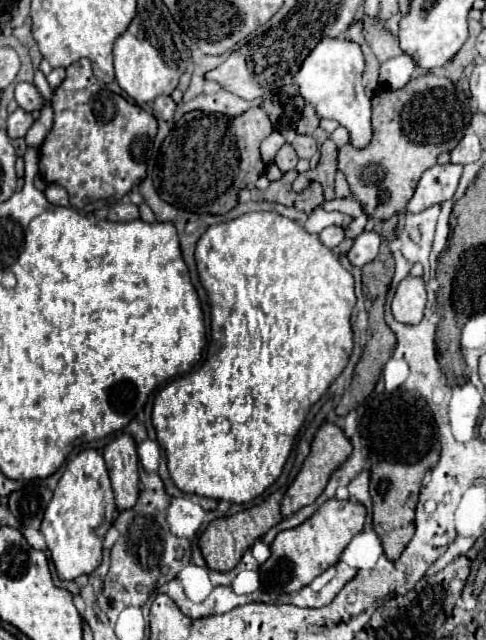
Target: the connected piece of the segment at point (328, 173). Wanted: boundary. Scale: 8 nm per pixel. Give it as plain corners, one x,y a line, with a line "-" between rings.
328,138
322,148
320,148
320,162
314,170
308,170
310,182
318,182
324,188
324,198
332,200
334,198
334,176
336,176
336,154
338,148
336,144

